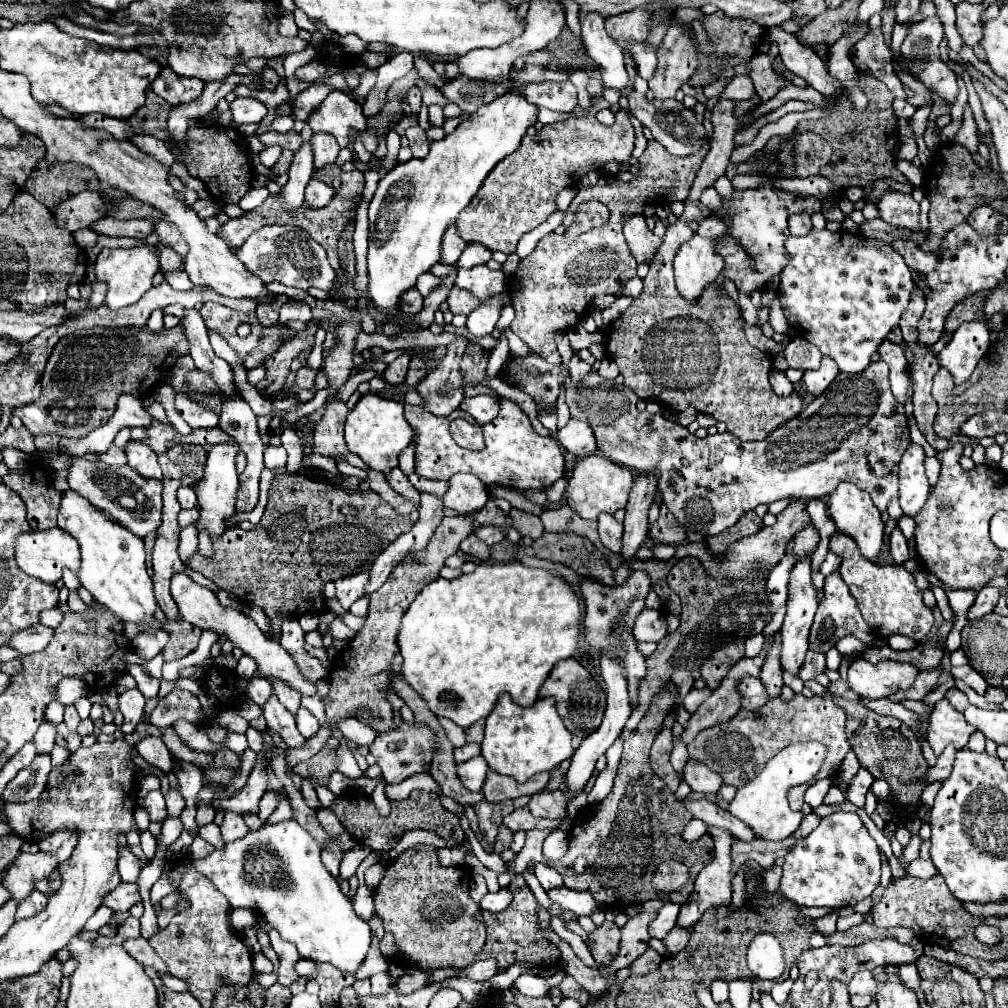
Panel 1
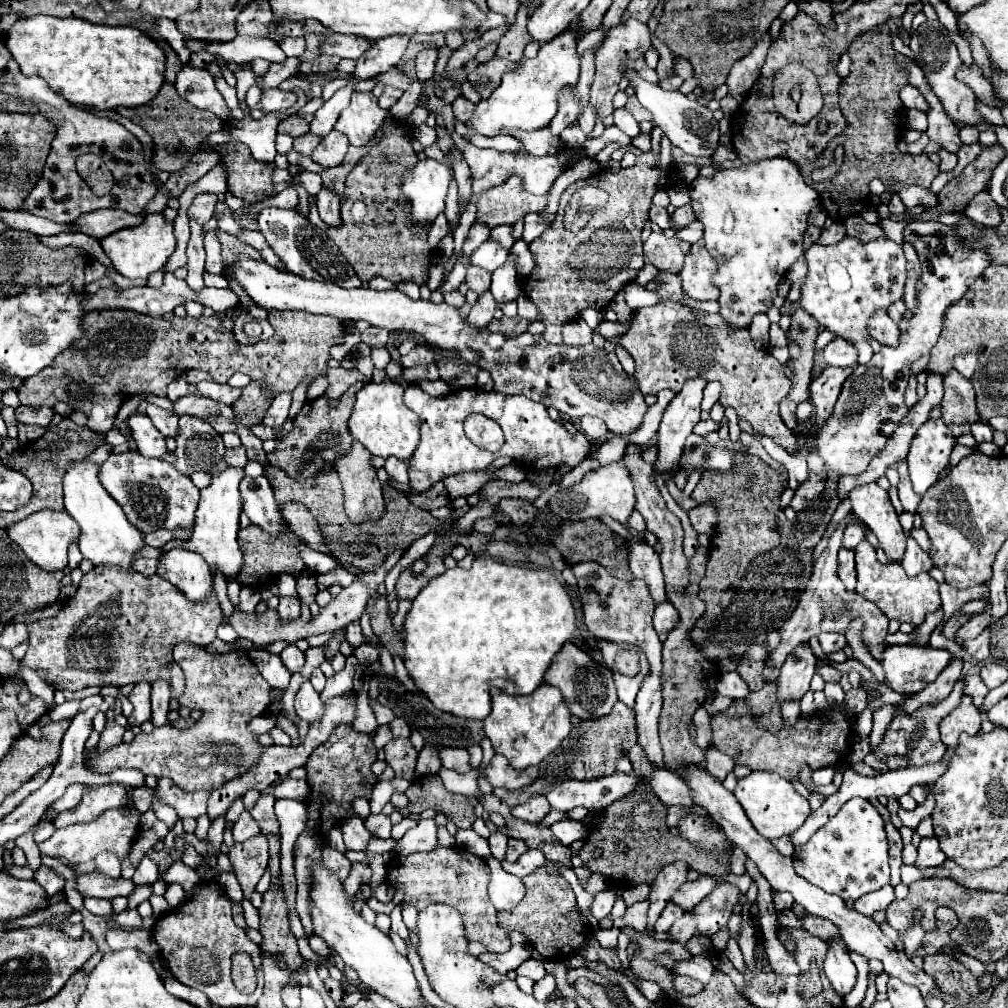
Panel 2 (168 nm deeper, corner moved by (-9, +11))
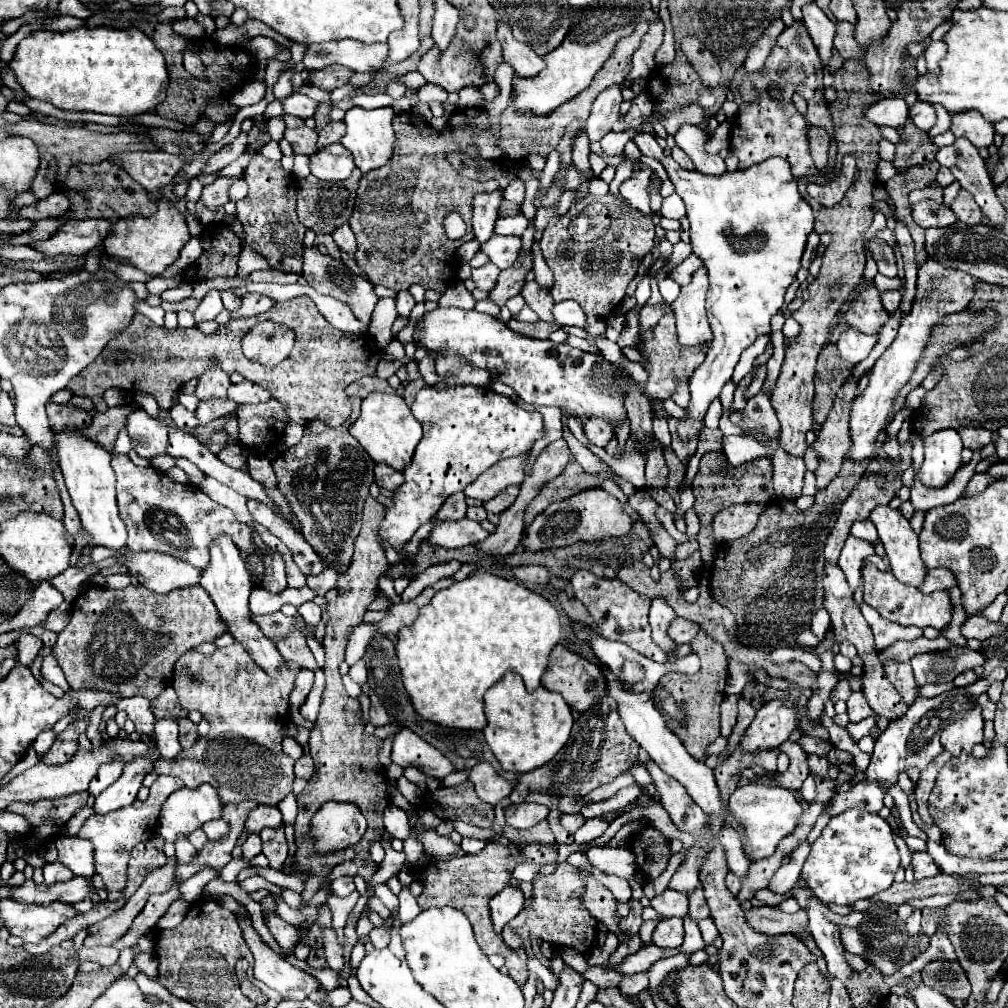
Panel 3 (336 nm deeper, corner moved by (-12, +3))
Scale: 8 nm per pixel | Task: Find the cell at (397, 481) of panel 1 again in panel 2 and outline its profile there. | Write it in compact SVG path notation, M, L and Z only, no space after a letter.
M389 457L385 461L385 471L389 473L389 477L393 477L395 481L403 483L403 485L409 485L409 469L407 469L407 463L405 461L399 461L397 457Z

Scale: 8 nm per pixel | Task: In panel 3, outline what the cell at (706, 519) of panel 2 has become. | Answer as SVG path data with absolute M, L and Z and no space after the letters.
M740 503L722 509L714 517L714 525L712 525L716 543L734 541L748 535L756 527L756 521L764 509L766 505L756 505L756 503Z

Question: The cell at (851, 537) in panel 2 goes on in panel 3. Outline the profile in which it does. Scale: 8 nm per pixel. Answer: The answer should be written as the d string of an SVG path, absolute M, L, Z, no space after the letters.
M866 519L866 521L856 521L854 527L852 527L852 535L858 537L858 539L866 539L866 541L870 541L870 543L876 543L876 539L878 539L876 527L874 527L874 523L872 523L870 519Z

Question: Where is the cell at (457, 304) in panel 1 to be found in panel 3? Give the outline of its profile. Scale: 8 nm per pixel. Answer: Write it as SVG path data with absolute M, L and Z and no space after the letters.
M486 263L486 265L478 267L478 269L472 269L472 281L476 283L478 289L490 291L496 285L498 273L500 273L500 269L494 263Z

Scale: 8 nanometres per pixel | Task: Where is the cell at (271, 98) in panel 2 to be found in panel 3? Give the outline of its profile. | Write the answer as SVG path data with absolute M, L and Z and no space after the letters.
M292 95L288 97L284 103L284 111L290 113L290 115L296 115L300 119L308 119L308 117L314 117L314 111L318 107L316 101L308 99L306 95Z

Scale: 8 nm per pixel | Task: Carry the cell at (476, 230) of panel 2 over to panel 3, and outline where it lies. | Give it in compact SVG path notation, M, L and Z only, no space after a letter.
M496 189L494 193L474 195L474 199L472 199L472 227L474 227L474 237L480 243L484 243L492 237L500 205L502 205L500 189Z

